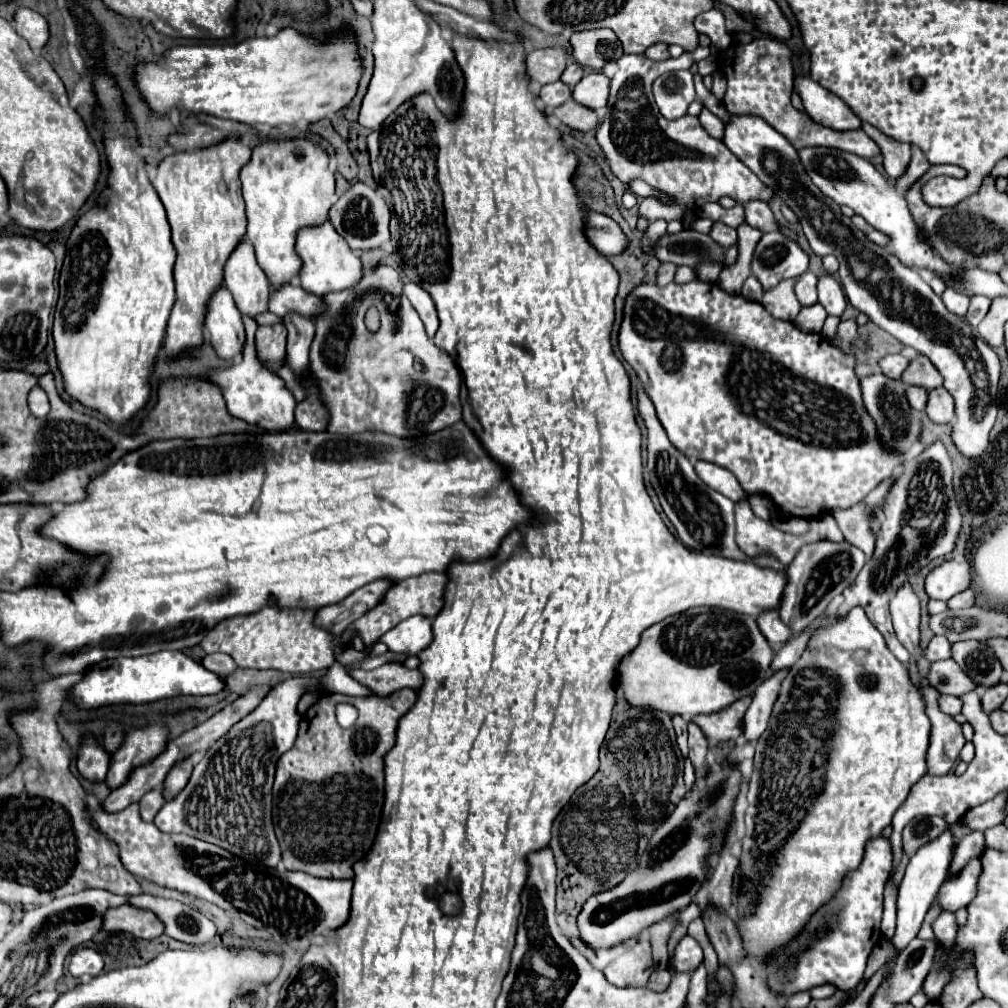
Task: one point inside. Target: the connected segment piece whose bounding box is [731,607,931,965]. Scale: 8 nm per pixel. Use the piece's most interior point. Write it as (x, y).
(829, 775)

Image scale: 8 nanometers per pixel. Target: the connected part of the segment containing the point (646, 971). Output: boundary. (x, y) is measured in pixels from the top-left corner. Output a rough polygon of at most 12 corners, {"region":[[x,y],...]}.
{"region":[[647,939],[603,969],[617,987],[645,987],[653,957]]}

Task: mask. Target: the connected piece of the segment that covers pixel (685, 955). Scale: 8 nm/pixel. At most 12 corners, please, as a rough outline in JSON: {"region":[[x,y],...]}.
{"region":[[693,937],[675,947],[671,967],[691,971],[701,963],[701,947]]}

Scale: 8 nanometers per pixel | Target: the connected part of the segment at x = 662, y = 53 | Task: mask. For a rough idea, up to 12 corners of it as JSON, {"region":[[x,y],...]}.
{"region":[[665,43],[651,45],[643,55],[651,61],[669,59]]}

